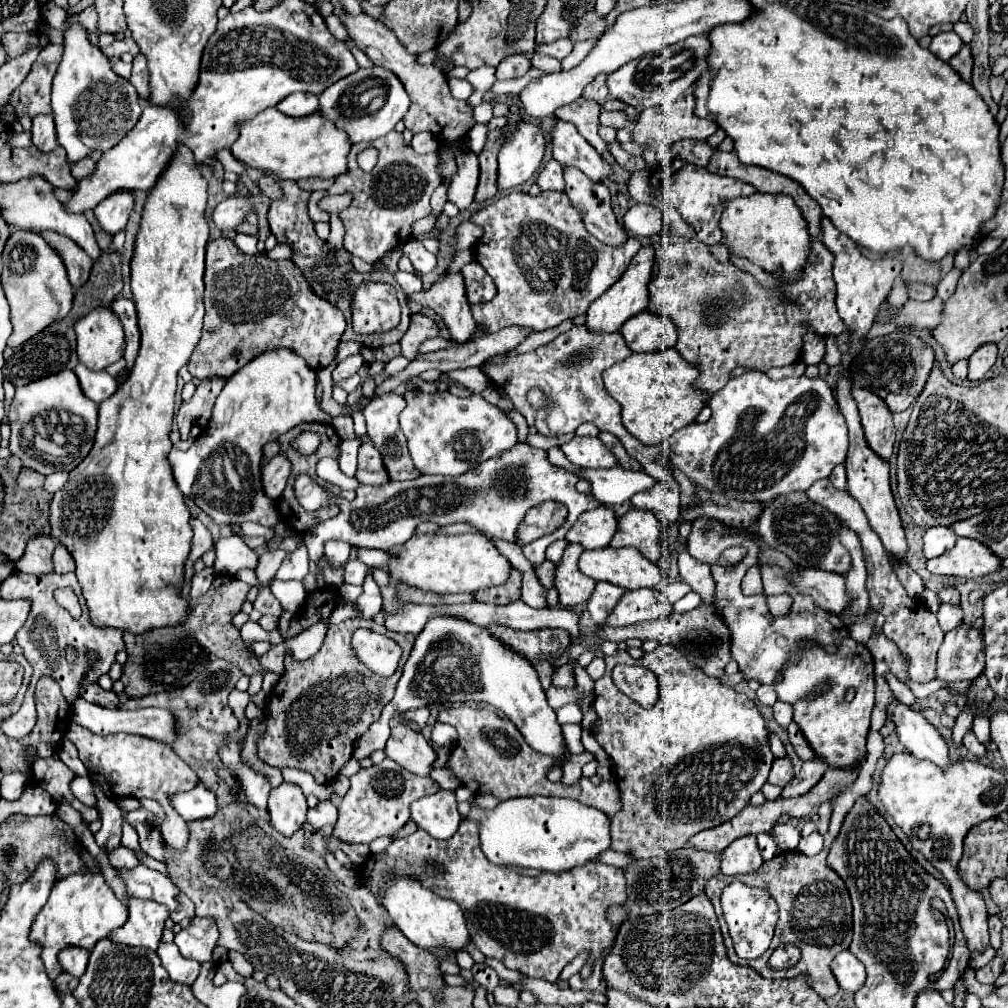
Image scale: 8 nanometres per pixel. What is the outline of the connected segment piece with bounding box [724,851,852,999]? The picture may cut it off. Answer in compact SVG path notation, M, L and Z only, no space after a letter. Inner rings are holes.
M784 851L784 853L776 855L772 861L766 861L758 871L738 877L744 883L748 883L750 887L766 889L780 907L780 919L776 925L772 945L758 959L742 961L732 947L730 935L728 933L724 935L724 943L726 943L728 957L732 963L748 965L748 967L756 969L766 979L788 979L788 977L796 977L800 973L808 973L808 981L810 981L812 989L824 999L834 997L840 991L840 987L834 979L834 973L830 969L830 961L842 949L848 949L848 945L852 941L850 893L848 893L842 877L838 877L838 873L834 873L834 869L828 867L826 857L828 857L826 851L820 851L818 855L812 855L812 857L808 857L800 851ZM786 943L796 945L800 949L800 961L788 969L770 969L770 965L768 965L770 955L774 953L774 949L778 945L786 945Z

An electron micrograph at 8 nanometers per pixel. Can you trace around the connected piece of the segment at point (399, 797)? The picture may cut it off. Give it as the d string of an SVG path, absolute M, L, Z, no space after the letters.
M384 759L380 765L360 769L350 777L350 789L340 801L340 817L334 825L334 835L346 843L372 843L378 837L390 837L410 819L410 803L434 793L430 777L418 777L402 769L396 761Z

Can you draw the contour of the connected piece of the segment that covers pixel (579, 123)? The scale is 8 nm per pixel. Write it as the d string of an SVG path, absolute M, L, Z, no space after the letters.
M578 97L578 101L564 105L554 113L558 119L570 121L576 125L576 129L594 145L598 153L608 151L606 143L598 135L598 115L600 115L600 105L594 101L586 101L586 97Z

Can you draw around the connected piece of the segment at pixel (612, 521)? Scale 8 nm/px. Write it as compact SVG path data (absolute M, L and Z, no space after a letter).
M598 505L592 511L586 511L578 517L574 527L566 533L568 543L580 543L584 549L608 547L616 533L616 513L606 505Z

